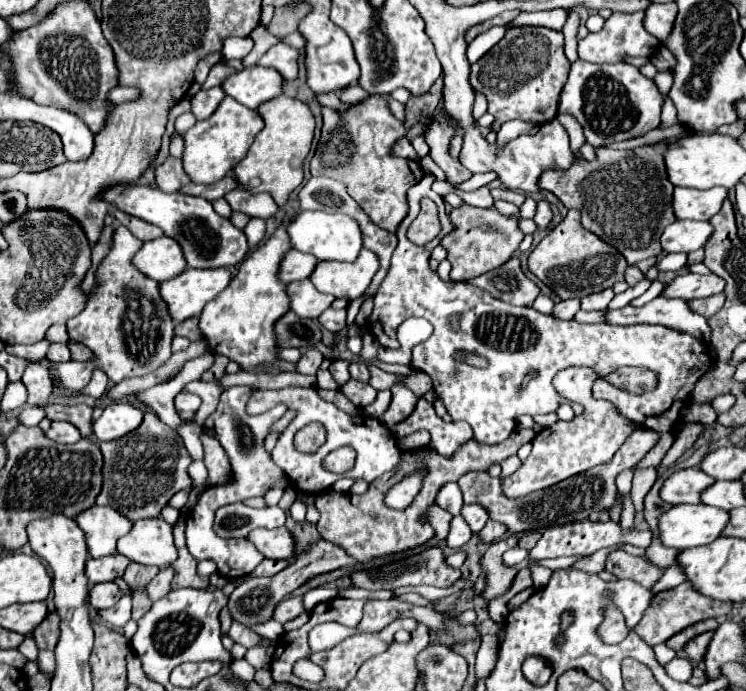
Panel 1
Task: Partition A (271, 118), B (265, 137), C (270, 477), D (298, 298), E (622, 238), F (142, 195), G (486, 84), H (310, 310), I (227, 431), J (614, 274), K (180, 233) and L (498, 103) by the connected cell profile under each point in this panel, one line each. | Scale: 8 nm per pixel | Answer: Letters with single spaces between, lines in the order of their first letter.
A B
C I
D H
E
F K
G L
J

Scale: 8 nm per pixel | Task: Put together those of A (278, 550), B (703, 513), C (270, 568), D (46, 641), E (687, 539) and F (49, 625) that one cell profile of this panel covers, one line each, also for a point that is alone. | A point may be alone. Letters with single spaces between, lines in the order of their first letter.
A
B E
C
D F

